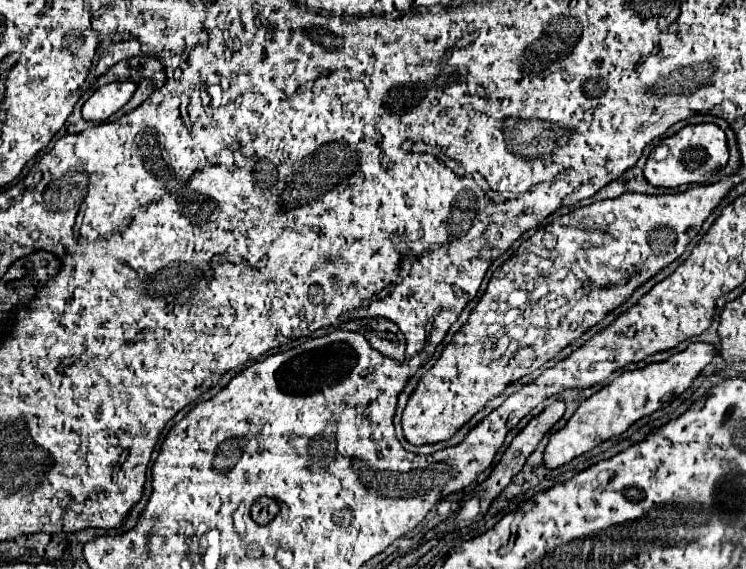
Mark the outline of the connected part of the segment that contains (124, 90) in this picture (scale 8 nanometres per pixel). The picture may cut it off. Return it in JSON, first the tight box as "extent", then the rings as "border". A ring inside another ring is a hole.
{"extent":[82,82,134,122],"border":[[[114,82],[98,88],[82,106],[82,118],[92,122],[104,122],[116,114],[134,94],[134,82]]]}

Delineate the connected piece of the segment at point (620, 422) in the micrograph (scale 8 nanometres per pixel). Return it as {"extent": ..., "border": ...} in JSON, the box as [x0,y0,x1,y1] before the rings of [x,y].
{"extent":[544,342,714,470],"border":[[[694,342],[684,352],[678,352],[670,356],[666,362],[654,362],[640,370],[630,370],[620,374],[614,382],[592,394],[588,400],[584,400],[578,410],[572,414],[568,424],[560,428],[556,434],[552,434],[546,450],[544,450],[544,466],[554,470],[560,466],[570,464],[576,456],[592,450],[594,446],[602,444],[604,440],[612,436],[620,436],[626,432],[636,420],[662,410],[664,404],[672,402],[676,396],[680,396],[694,378],[712,362],[714,348],[706,342]]]}

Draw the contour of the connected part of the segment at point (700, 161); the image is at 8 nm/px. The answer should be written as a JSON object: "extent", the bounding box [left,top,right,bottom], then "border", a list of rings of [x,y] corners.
{"extent":[644,124,728,188],"border":[[[694,124],[684,126],[674,136],[666,138],[668,156],[662,162],[654,162],[652,158],[644,166],[644,178],[648,184],[658,188],[678,188],[694,182],[706,182],[716,170],[724,168],[728,162],[728,144],[726,134],[716,124]]]}

